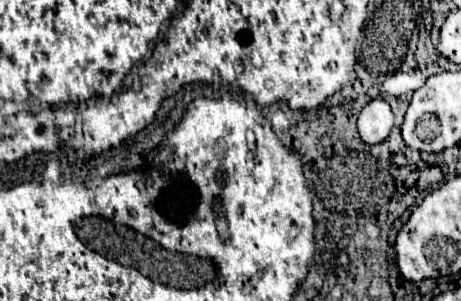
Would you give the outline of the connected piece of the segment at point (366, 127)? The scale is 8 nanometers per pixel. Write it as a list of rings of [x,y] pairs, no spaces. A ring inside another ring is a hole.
[[[383,98],[371,100],[363,108],[357,126],[359,126],[359,136],[363,142],[367,144],[383,142],[391,134],[391,128],[393,128],[391,106]]]

